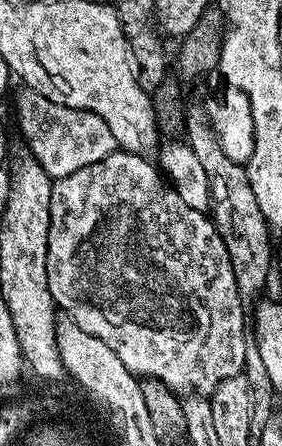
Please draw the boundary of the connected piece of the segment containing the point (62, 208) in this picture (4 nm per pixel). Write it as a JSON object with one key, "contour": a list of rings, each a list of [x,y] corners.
{"contour":[[[115,152],[98,163],[88,164],[87,167],[54,182],[48,224],[48,288],[54,297],[55,307],[91,306],[98,313],[98,318],[79,317],[78,326],[84,328],[84,332],[104,340],[104,344],[108,344],[108,348],[112,348],[112,352],[120,356],[120,364],[124,364],[124,368],[128,368],[128,372],[132,372],[139,379],[155,378],[157,382],[163,382],[175,392],[190,390],[195,386],[199,395],[209,396],[224,380],[239,377],[243,373],[245,342],[248,339],[248,314],[241,304],[240,293],[237,292],[236,277],[233,275],[228,249],[225,248],[224,240],[211,219],[203,211],[188,208],[188,204],[180,200],[174,187],[168,184],[159,167],[149,157]]]}

